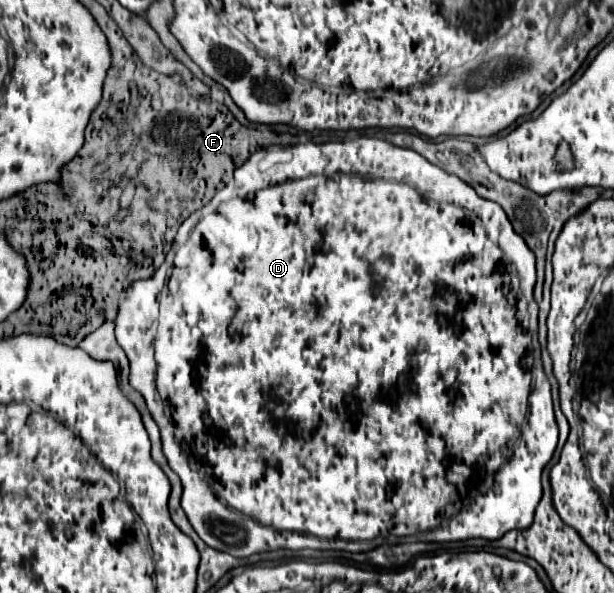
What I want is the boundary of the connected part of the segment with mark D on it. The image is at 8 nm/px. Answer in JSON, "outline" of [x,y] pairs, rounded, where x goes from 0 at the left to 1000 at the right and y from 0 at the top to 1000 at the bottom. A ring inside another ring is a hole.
{"outline":[[[588,231],[588,234],[529,241],[497,241],[497,245],[477,245],[477,248],[448,245],[448,248],[435,248],[435,251],[412,258],[409,268],[383,288],[376,312],[370,312],[370,315],[379,315],[376,336],[363,339],[353,349],[353,356],[331,366],[324,373],[321,386],[314,390],[314,396],[308,400],[308,406],[288,423],[279,467],[275,467],[279,444],[272,433],[272,444],[262,447],[243,474],[220,477],[213,484],[213,491],[207,494],[207,501],[197,501],[187,562],[191,562],[194,582],[200,585],[200,592],[210,602],[210,612],[213,612],[210,642],[223,659],[233,663],[249,707],[262,720],[272,717],[275,703],[282,707],[285,735],[283,718],[282,734],[275,734],[275,720],[261,723],[264,757],[272,767],[279,791],[295,804],[295,815],[298,815],[295,852],[305,865],[308,882],[314,885],[321,902],[340,922],[347,922],[353,929],[373,933],[379,939],[409,939],[412,933],[448,929],[448,926],[487,929],[487,926],[500,926],[500,922],[503,926],[559,926],[559,922],[565,922],[565,929],[572,929],[572,919],[575,919],[575,926],[578,922],[585,926],[588,916],[581,916],[581,912],[604,912],[614,906],[621,906],[621,909],[673,906],[676,912],[712,912],[712,916],[751,912],[751,909],[770,909],[770,906],[806,912],[806,909],[816,909],[832,892],[858,892],[868,882],[868,865],[881,841],[881,798],[884,798],[884,788],[901,771],[901,761],[907,754],[907,734],[910,734],[907,713],[904,713],[897,649],[891,642],[891,636],[884,629],[884,616],[881,616],[881,589],[878,589],[878,575],[875,575],[875,558],[862,555],[862,548],[858,551],[852,548],[852,541],[862,541],[862,535],[865,535],[862,518],[871,518],[871,511],[865,508],[868,481],[871,481],[871,430],[858,417],[858,410],[836,390],[822,356],[809,342],[790,339],[787,332],[780,332],[774,325],[774,319],[767,312],[761,312],[757,305],[751,305],[741,295],[725,292],[721,285],[708,282],[705,275],[692,272],[676,255],[643,248],[640,241],[634,239],[634,234]]]}

